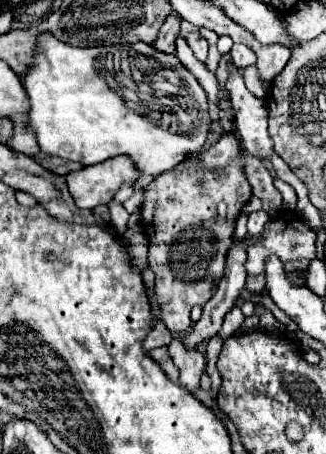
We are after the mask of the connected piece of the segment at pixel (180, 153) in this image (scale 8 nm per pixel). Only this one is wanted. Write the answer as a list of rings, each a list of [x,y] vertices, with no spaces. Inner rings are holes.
[[[43,33],[37,41],[35,65],[23,79],[25,91],[31,99],[29,125],[37,135],[37,143],[43,153],[57,155],[61,159],[79,161],[81,165],[95,165],[99,161],[127,155],[137,165],[139,175],[161,175],[171,171],[181,161],[195,155],[207,137],[210,117],[207,96],[201,85],[191,85],[191,97],[201,111],[201,123],[195,135],[171,133],[159,125],[153,125],[141,113],[125,109],[125,99],[115,89],[109,89],[109,81],[101,77],[101,57],[105,47],[79,49],[61,43],[51,33]]]

